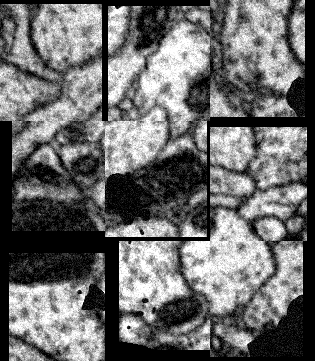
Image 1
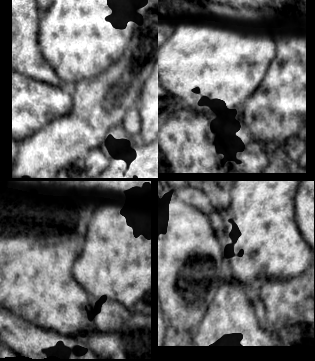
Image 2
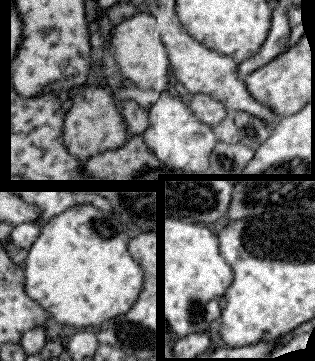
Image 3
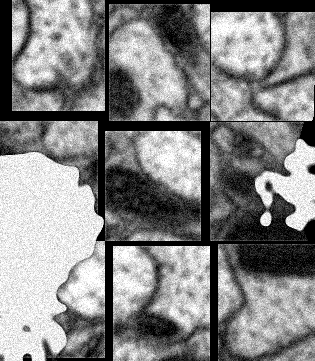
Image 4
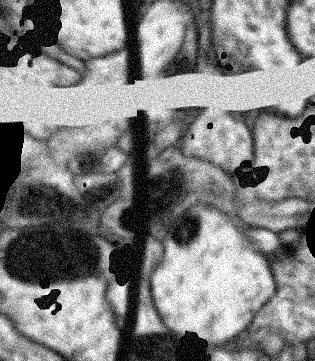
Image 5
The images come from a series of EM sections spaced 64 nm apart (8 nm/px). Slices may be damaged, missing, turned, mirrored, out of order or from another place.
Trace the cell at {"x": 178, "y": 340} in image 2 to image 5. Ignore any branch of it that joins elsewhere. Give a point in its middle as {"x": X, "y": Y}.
{"x": 166, "y": 139}

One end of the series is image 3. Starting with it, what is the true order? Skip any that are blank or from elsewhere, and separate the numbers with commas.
3, 5, 1, 4, 2

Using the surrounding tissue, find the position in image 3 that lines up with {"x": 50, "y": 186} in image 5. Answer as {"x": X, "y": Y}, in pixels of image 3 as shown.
{"x": 281, "y": 162}

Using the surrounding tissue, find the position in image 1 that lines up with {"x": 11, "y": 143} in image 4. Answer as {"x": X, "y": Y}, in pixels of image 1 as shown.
{"x": 287, "y": 157}

